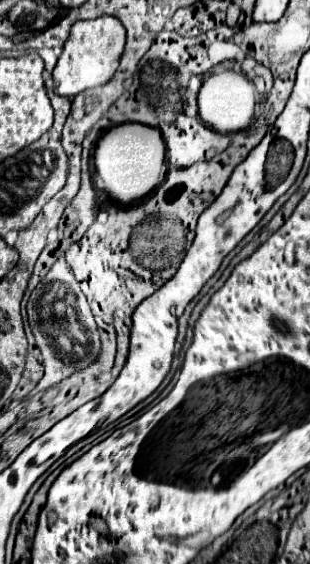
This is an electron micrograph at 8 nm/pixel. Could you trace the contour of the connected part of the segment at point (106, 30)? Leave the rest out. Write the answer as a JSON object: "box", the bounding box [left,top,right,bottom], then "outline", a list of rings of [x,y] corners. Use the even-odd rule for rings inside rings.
{"box":[53,16,125,98],"outline":[[[101,16],[95,20],[87,20],[87,22],[83,22],[83,20],[75,22],[71,28],[71,34],[63,46],[63,54],[59,56],[57,66],[53,68],[55,92],[59,96],[73,98],[87,88],[107,84],[119,66],[123,48],[125,48],[125,28],[117,18]]]}

